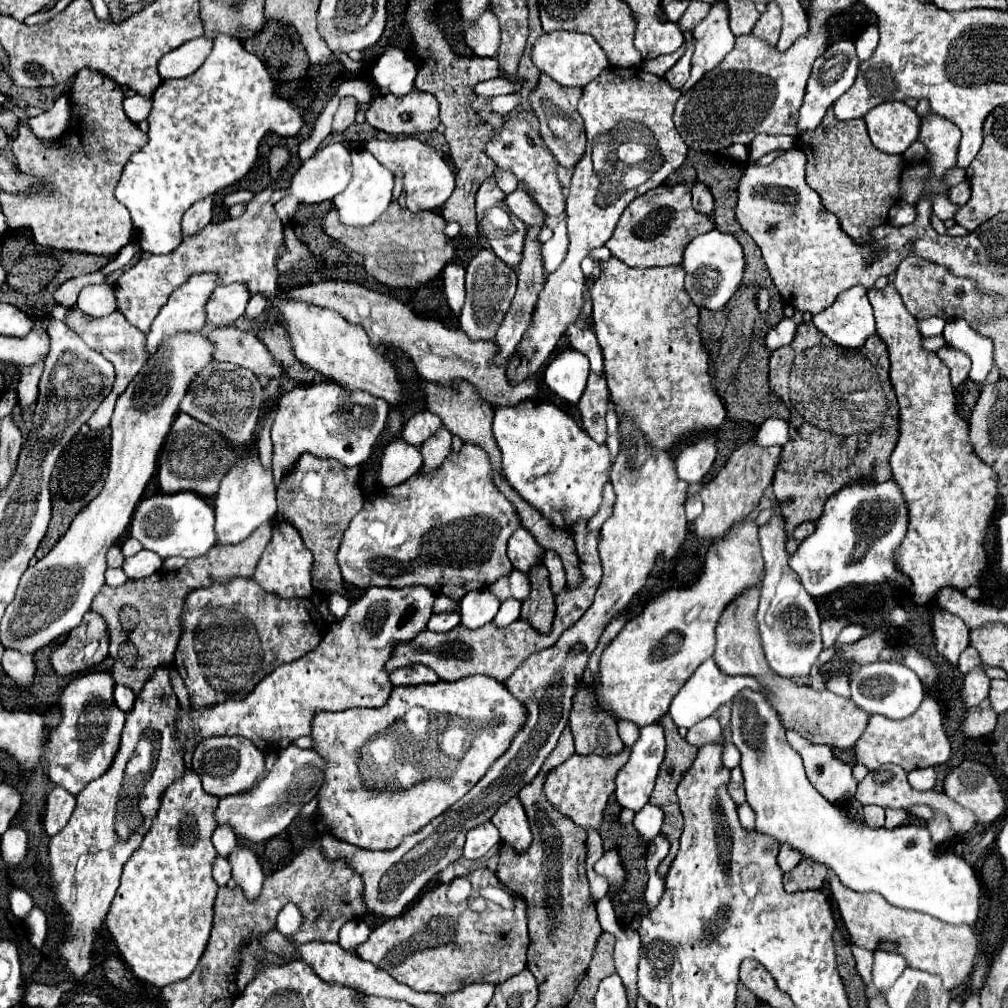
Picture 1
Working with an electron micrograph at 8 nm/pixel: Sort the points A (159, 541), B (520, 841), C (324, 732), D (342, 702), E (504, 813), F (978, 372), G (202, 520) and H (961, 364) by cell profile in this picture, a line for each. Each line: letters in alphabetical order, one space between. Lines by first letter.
A G
B E
C
D
F
H

